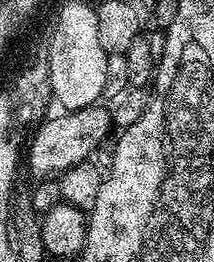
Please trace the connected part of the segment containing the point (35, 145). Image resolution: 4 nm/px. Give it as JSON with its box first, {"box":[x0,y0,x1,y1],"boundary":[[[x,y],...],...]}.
{"box":[25,104,113,180],"boundary":[[[103,104],[86,106],[80,110],[59,112],[56,118],[48,122],[38,123],[39,131],[31,140],[31,151],[26,151],[25,166],[31,169],[35,180],[50,179],[61,176],[69,168],[88,161],[91,153],[107,138],[107,133],[113,130],[112,111]]]}

